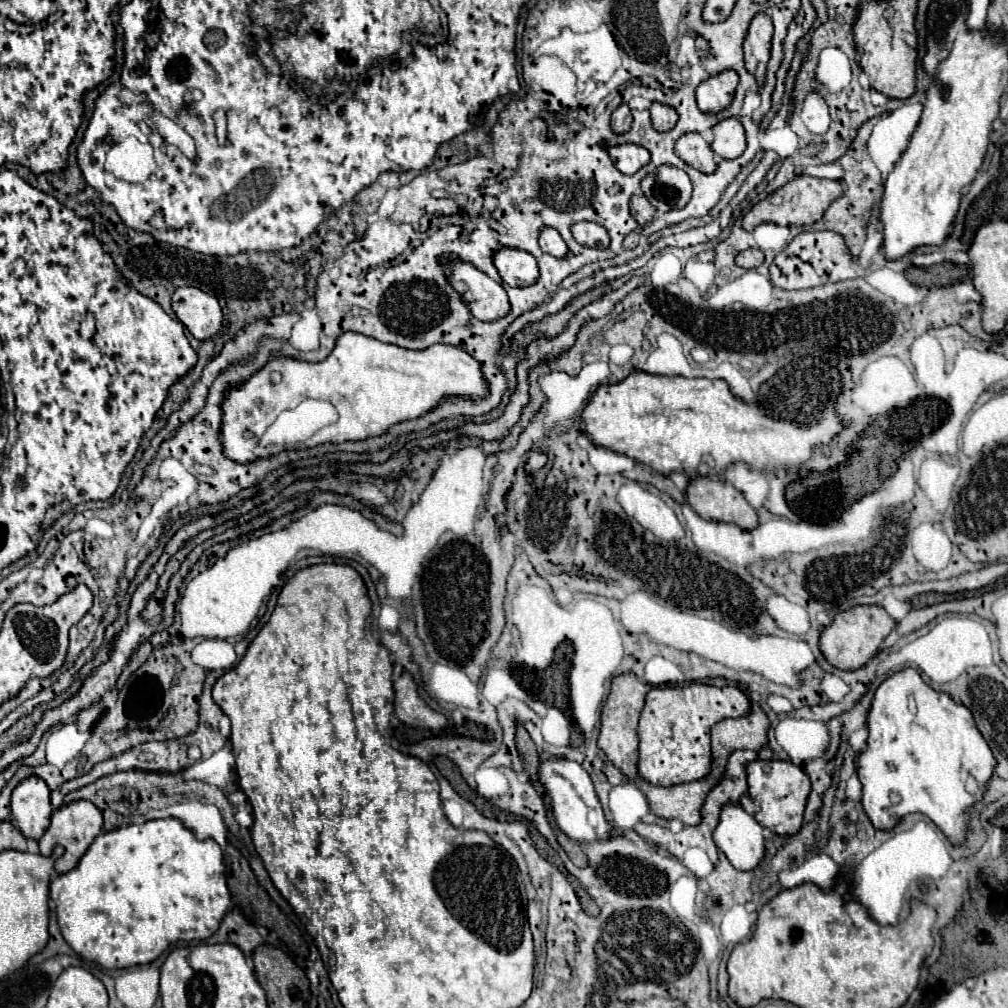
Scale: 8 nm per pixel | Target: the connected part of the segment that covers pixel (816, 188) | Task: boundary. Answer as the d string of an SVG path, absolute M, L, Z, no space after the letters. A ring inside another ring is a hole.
M797 176L793 180L789 180L787 184L783 184L781 188L777 188L773 194L769 194L765 200L761 200L759 204L755 204L745 216L743 216L743 230L753 230L755 226L763 224L763 222L775 222L775 224L797 224L797 226L805 226L805 224L813 224L817 222L823 212L827 210L827 206L839 198L843 194L843 186L837 180L825 180L825 178L811 178L811 176Z

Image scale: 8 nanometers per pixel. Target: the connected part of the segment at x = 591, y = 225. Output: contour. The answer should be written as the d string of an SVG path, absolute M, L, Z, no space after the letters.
M575 222L571 226L571 234L583 246L605 248L609 244L607 230L601 224L597 224L597 222Z

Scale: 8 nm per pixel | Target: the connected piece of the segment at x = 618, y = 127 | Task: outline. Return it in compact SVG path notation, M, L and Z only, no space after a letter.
M621 104L621 106L613 112L613 116L611 116L611 128L613 128L615 132L627 132L629 126L631 126L631 120L633 120L631 108L629 108L627 104Z

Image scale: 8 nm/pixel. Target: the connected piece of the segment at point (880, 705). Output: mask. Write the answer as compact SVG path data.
M905 668L901 672L891 674L875 690L867 714L867 730L869 730L869 738L865 750L861 750L857 758L859 762L857 774L863 784L861 804L871 824L877 830L891 830L901 816L909 812L921 812L927 818L931 818L953 844L963 842L965 826L967 826L963 812L969 804L975 802L975 796L965 790L965 782L969 776L973 776L979 788L983 790L995 766L995 758L987 742L983 740L981 732L977 730L969 708L957 704L945 692L937 692L931 686L927 686L917 670Z

